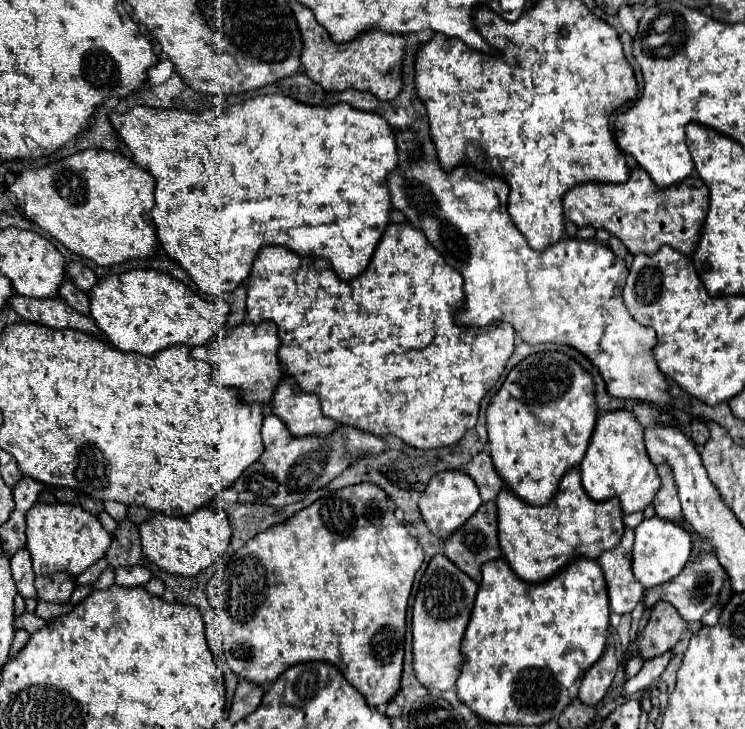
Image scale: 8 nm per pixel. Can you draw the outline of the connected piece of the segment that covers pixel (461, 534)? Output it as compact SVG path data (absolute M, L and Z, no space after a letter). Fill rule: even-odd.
M495 502L481 504L481 508L445 542L445 556L453 564L457 564L463 572L467 572L467 576L471 576L475 582L481 582L481 566L501 556L501 548L497 540L497 504Z

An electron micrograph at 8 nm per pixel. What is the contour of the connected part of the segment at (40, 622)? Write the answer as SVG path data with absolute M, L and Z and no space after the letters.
M25 611L21 616L19 616L15 620L15 623L19 623L16 624L16 629L18 625L19 628L21 627L23 629L28 629L28 627L31 627L31 634L37 632L46 624L46 622L43 619L36 616L35 613L29 613L27 611Z

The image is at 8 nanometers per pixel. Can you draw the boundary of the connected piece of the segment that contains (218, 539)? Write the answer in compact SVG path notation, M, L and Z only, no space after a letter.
M199 508L183 518L155 514L143 526L139 526L139 532L143 554L161 570L177 576L197 576L201 570L221 558L231 542L229 518L221 508Z

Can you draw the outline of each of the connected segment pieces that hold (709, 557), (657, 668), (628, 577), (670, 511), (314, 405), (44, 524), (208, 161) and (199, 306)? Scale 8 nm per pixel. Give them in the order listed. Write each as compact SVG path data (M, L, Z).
M699 552L697 556L693 556L687 566L683 568L683 572L679 576L675 576L675 580L669 580L667 584L661 584L661 586L655 586L655 588L647 588L645 590L645 608L653 608L659 600L663 602L669 602L675 606L675 610L679 612L679 616L685 620L685 622L699 622L701 616L717 604L719 600L719 592L721 592L721 586L723 582L729 580L729 574L721 568L715 552Z
M667 652L667 654L659 656L659 658L647 660L645 666L643 666L643 670L641 670L635 678L631 678L631 680L625 684L625 692L623 692L623 696L627 696L627 694L635 694L635 692L647 688L649 684L657 682L659 676L663 674L663 670L667 668L667 664L669 664L671 658L673 658L673 652Z
M627 528L621 542L613 550L603 552L603 556L597 560L605 574L609 604L611 612L615 614L631 614L643 598L643 586L635 580L631 572L631 550L633 530Z
M659 464L657 472L661 476L661 488L659 488L659 492L657 492L655 500L653 500L655 514L659 518L671 520L671 522L683 526L685 524L683 510L681 510L681 504L679 504L677 484L675 484L675 478L673 478L673 472L671 472L669 464Z
M283 376L275 390L271 412L285 422L291 436L329 436L339 426L335 420L323 416L321 404L313 394L301 392L291 376Z
M37 502L27 512L27 550L31 554L33 572L37 576L51 576L57 572L79 576L91 564L105 558L109 544L111 534L101 526L97 516L85 512L81 506Z
M267 94L257 96L253 100L245 100L241 104L235 104L231 108L213 108L205 112L183 112L183 110L155 110L147 106L137 106L125 114L111 114L111 124L117 130L119 138L127 144L127 148L133 154L133 162L141 166L143 170L149 170L149 174L157 180L155 184L155 206L151 210L157 238L165 252L175 258L187 274L193 278L193 282L210 295L220 297L226 292L233 292L251 272L253 260L259 254L263 246L285 246L301 256L321 256L327 258L335 270L335 274L341 280L353 280L355 276L363 274L377 242L381 240L391 214L391 194L387 188L387 176L397 168L397 144L395 134L387 120L375 112L363 112L355 110L349 104L335 104L335 106L307 106L301 102L295 102L289 96L281 94Z
M131 270L107 276L91 288L89 298L91 316L109 342L123 352L137 352L143 356L153 356L155 352L175 344L191 348L205 346L229 316L225 300L207 302L191 292L183 282L155 270Z

